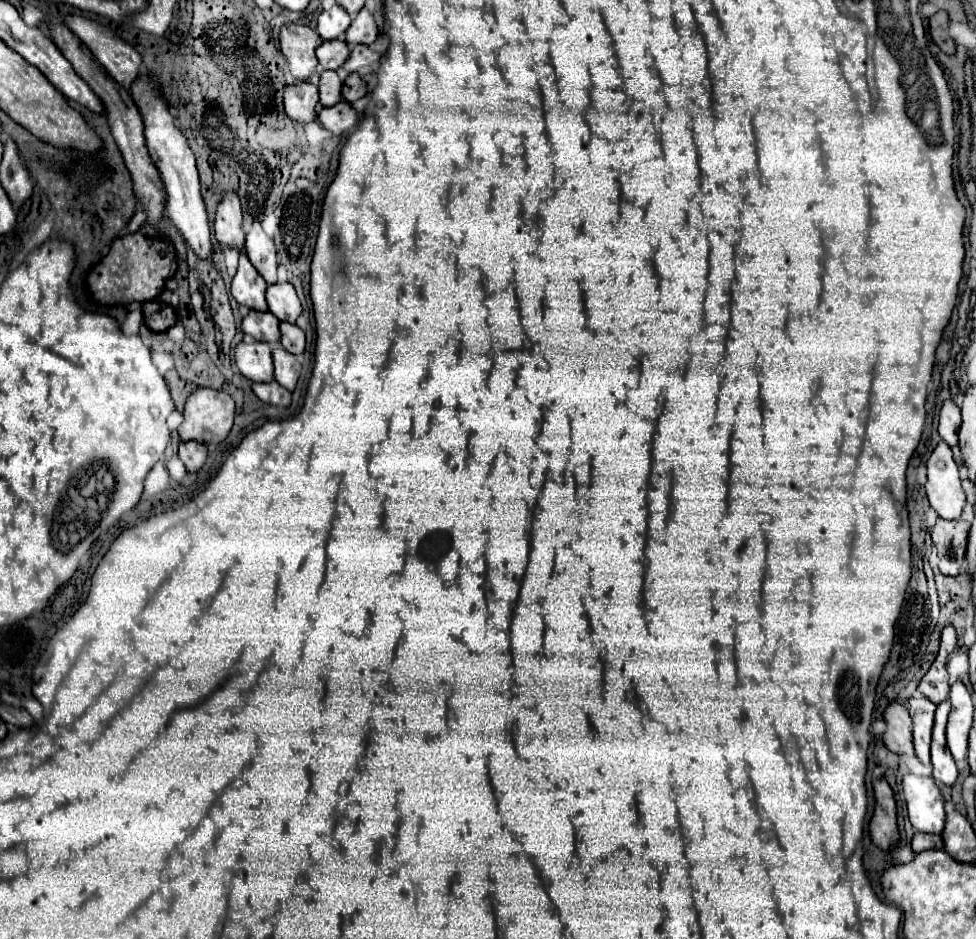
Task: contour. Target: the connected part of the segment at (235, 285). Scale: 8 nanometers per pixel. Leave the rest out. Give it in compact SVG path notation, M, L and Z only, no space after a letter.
M246 254L240 256L240 264L238 264L238 272L232 280L230 292L234 296L234 300L240 306L246 306L250 310L258 310L258 312L266 312L266 300L264 300L264 292L266 292L266 282L264 278L256 272L256 268L252 266L252 262L248 260Z

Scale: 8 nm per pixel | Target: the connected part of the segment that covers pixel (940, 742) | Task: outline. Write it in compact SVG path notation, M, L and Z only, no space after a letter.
M944 700L936 708L936 718L934 718L934 730L932 730L932 766L934 766L934 778L940 780L944 786L952 786L956 782L956 764L954 758L950 756L950 750L946 746L946 720L950 714L950 700Z

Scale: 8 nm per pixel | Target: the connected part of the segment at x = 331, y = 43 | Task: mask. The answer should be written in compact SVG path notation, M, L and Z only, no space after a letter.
M326 40L316 50L316 56L326 70L338 70L350 58L350 46L344 40Z

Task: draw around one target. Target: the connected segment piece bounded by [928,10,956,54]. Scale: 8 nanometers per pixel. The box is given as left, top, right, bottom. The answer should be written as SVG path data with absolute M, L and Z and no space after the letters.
M936 12L930 20L930 38L932 42L946 54L954 54L956 52L956 44L954 40L948 36L948 14L946 12Z

